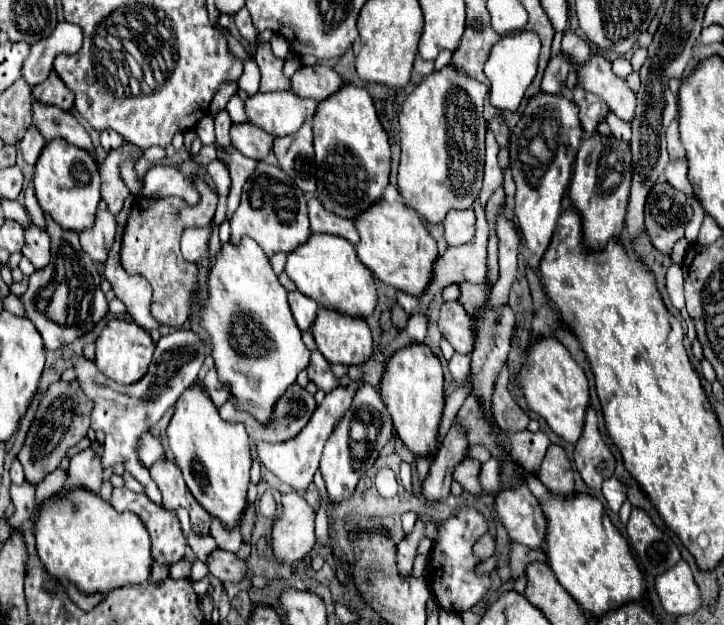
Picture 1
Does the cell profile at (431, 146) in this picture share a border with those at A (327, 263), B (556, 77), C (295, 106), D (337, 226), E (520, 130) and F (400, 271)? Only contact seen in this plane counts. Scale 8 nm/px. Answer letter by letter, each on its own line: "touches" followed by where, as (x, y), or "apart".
A: apart
B: apart
C: apart
D: apart
E: apart
F: touches (414, 209)

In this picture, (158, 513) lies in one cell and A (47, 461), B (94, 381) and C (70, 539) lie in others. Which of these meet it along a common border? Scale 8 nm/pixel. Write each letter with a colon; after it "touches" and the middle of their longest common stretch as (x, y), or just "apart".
A: apart
B: touches (152, 499)
C: touches (140, 521)

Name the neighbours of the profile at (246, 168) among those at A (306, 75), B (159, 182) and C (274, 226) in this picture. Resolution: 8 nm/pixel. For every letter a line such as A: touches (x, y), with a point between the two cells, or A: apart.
A: apart
B: apart
C: touches (241, 190)

